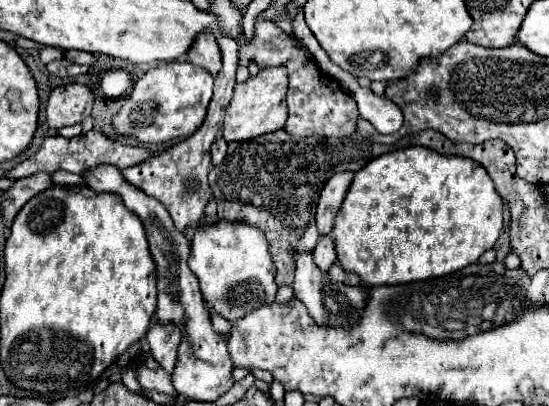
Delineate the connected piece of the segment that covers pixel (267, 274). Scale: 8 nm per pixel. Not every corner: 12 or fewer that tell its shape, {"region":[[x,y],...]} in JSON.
{"region":[[200,225],[188,265],[228,321],[274,303],[256,227]]}

